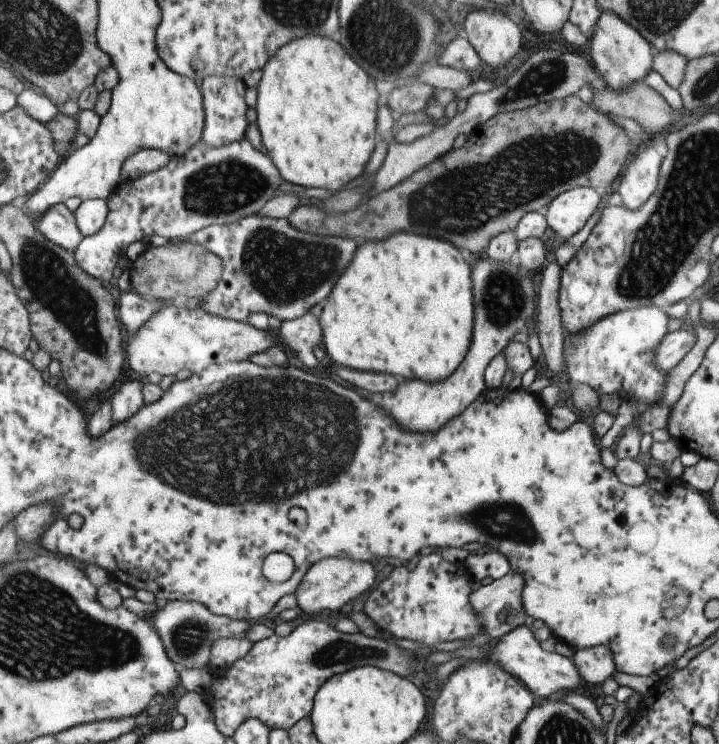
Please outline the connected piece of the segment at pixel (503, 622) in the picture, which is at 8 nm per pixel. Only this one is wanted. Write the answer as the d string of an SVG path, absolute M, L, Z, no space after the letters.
M521 570L506 572L503 578L484 582L477 589L469 592L469 604L477 614L479 624L483 626L483 633L492 640L499 639L513 628L523 625L526 614L522 610L521 588L523 586L523 574Z

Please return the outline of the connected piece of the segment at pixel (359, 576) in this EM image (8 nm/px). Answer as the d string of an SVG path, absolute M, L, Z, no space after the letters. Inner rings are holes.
M327 557L317 560L306 568L301 582L292 593L300 618L308 619L319 610L335 612L345 602L351 602L359 594L367 592L371 586L373 587L377 568L379 566L372 563L349 560L349 558Z

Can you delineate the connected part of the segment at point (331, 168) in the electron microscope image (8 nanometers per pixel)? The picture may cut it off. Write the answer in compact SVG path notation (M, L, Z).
M323 36L291 40L263 64L261 78L254 86L254 123L260 132L261 149L285 182L303 186L309 195L324 195L350 185L349 182L360 175L375 146L378 94L373 80L343 52L337 42Z

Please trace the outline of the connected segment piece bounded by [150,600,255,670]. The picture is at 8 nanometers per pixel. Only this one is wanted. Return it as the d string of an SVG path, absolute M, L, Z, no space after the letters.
M167 600L161 605L151 612L151 628L159 635L167 658L172 660L177 670L207 668L209 648L217 638L234 639L243 636L243 632L247 632L255 624L247 620L231 620L227 616L211 614L211 610L207 610L203 604L191 600Z

